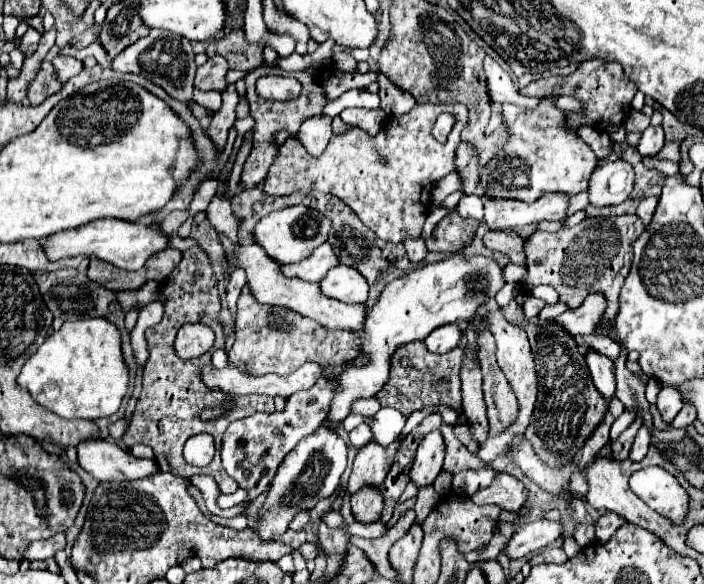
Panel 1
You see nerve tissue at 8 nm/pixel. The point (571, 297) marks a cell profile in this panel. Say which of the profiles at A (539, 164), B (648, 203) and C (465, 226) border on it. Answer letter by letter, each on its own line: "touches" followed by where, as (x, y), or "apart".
A: apart
B: touches (639, 218)
C: apart

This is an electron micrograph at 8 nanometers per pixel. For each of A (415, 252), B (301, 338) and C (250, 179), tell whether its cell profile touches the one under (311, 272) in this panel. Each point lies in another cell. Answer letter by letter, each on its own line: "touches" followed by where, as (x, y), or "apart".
A: apart
B: apart
C: apart

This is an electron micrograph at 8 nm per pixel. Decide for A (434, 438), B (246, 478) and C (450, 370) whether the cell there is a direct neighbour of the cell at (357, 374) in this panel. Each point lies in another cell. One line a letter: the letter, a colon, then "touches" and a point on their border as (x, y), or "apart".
A: apart
B: touches (339, 382)
C: touches (389, 363)

